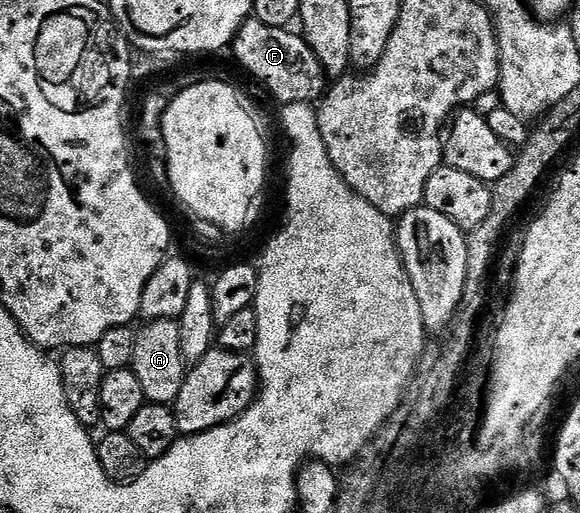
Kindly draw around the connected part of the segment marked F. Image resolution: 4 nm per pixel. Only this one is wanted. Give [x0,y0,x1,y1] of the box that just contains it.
[230,18,330,105]

